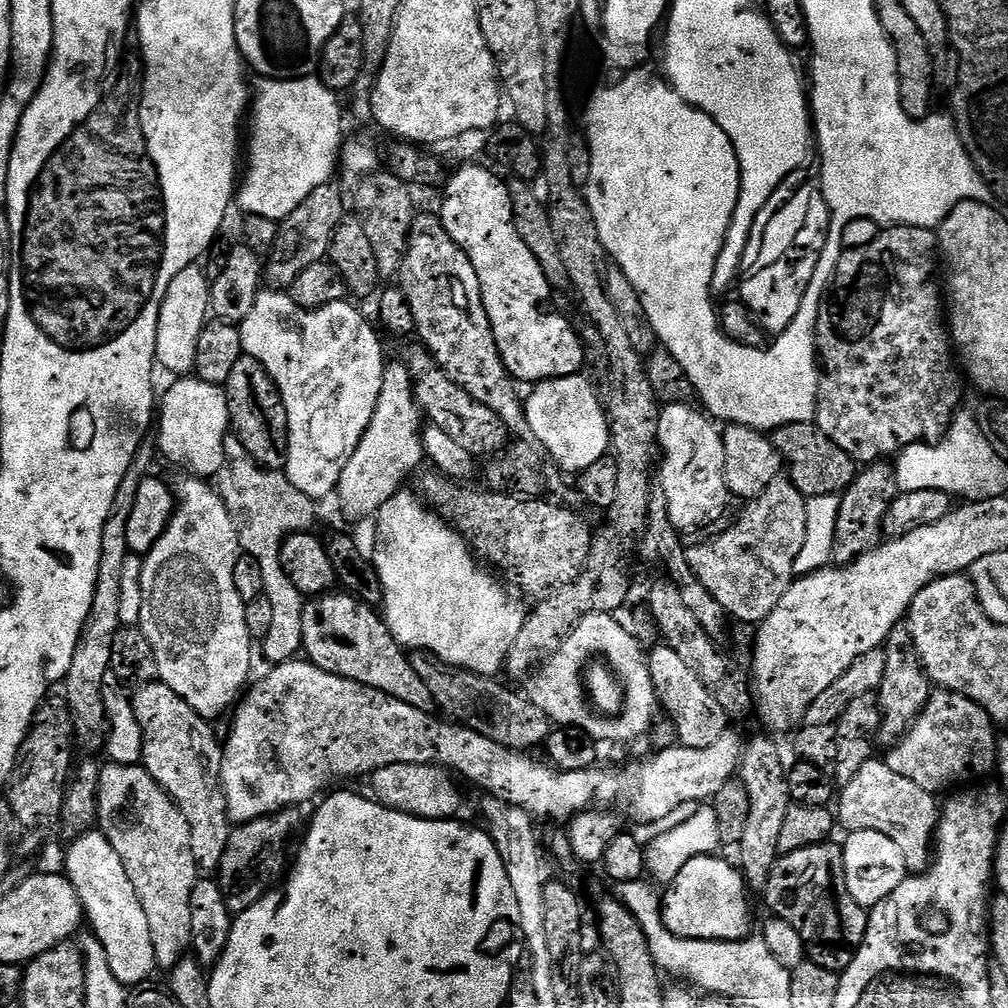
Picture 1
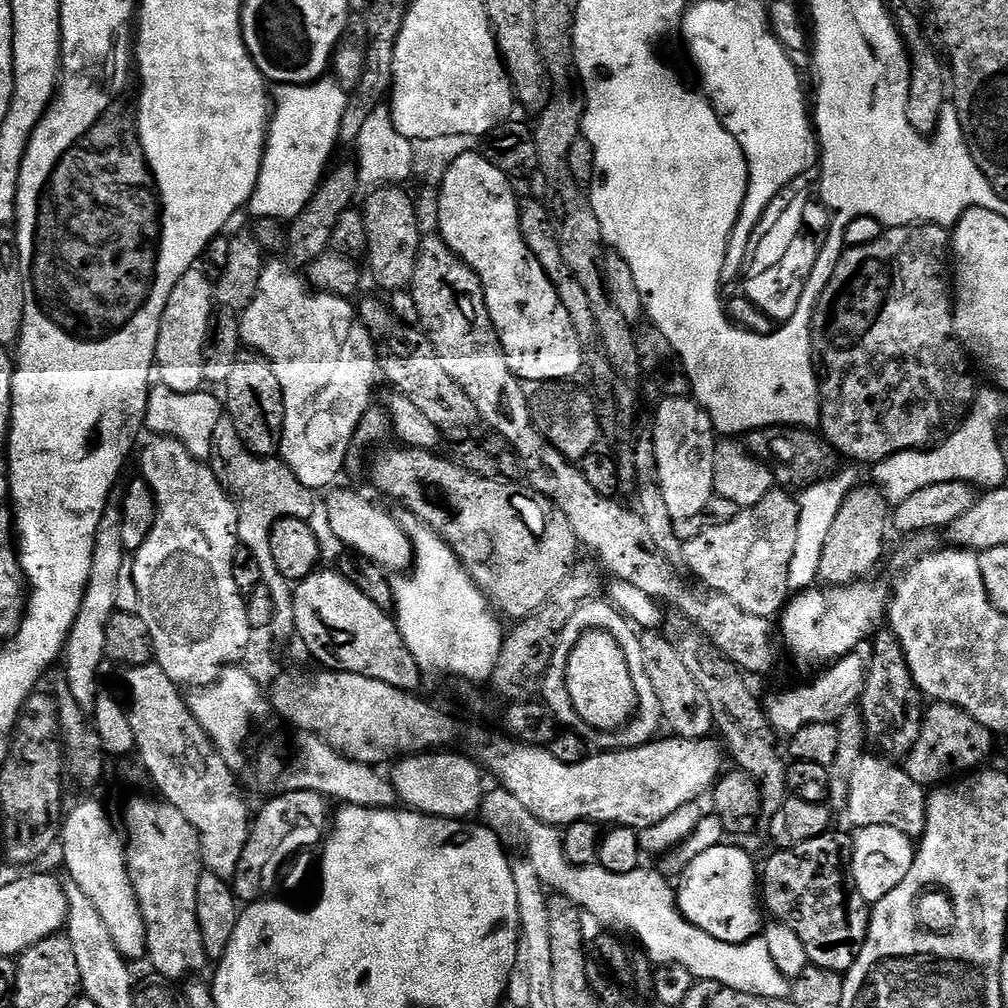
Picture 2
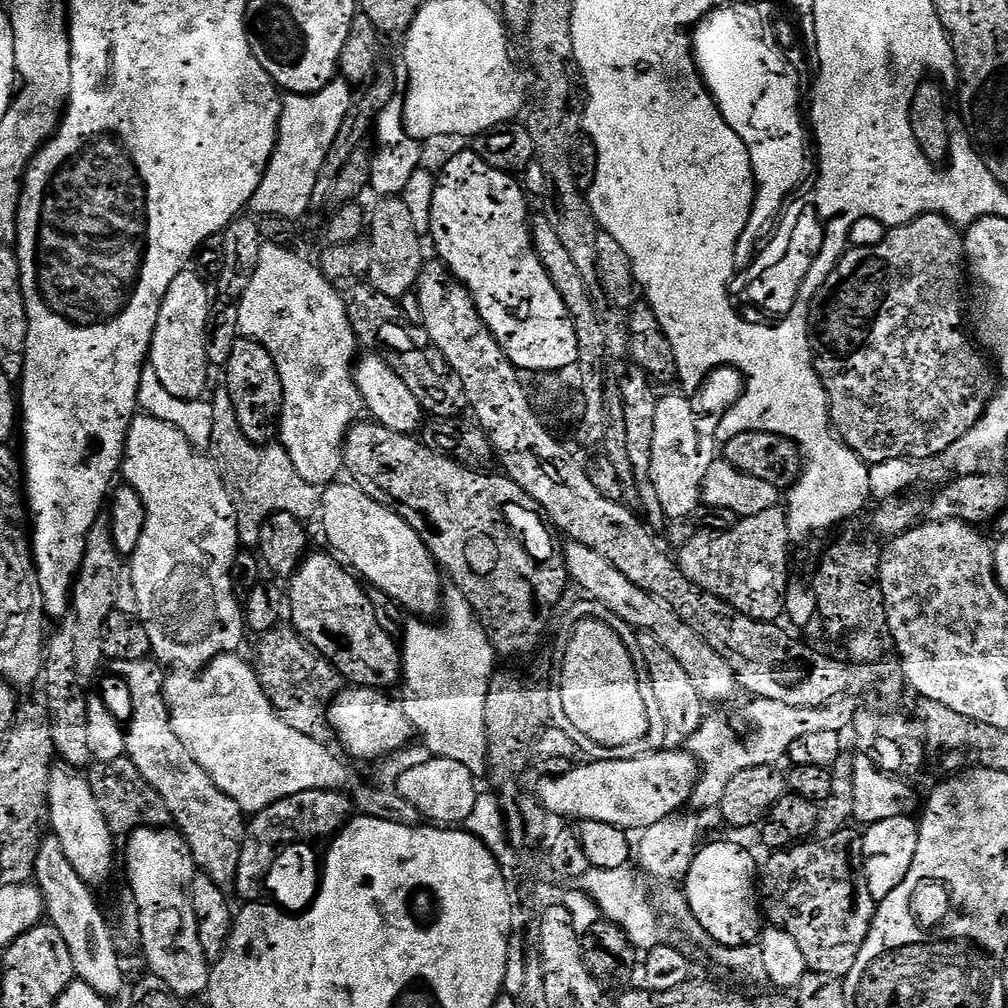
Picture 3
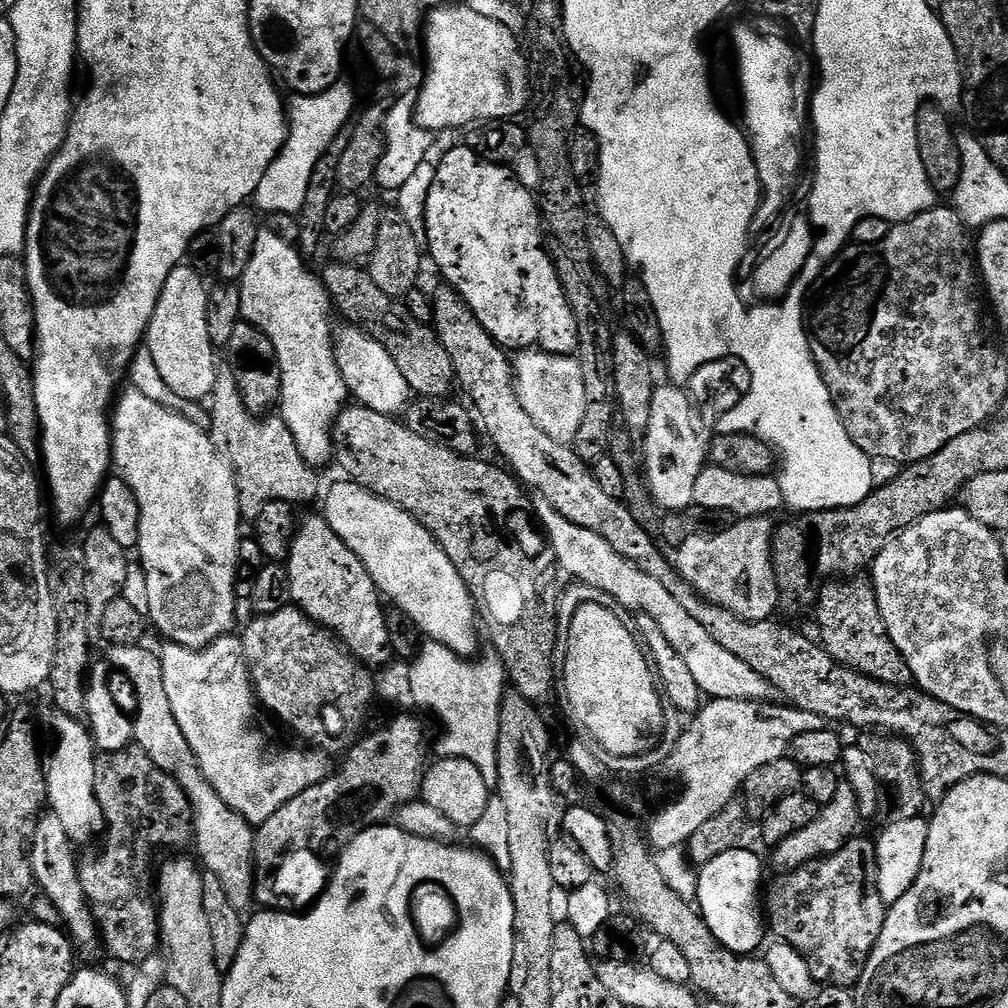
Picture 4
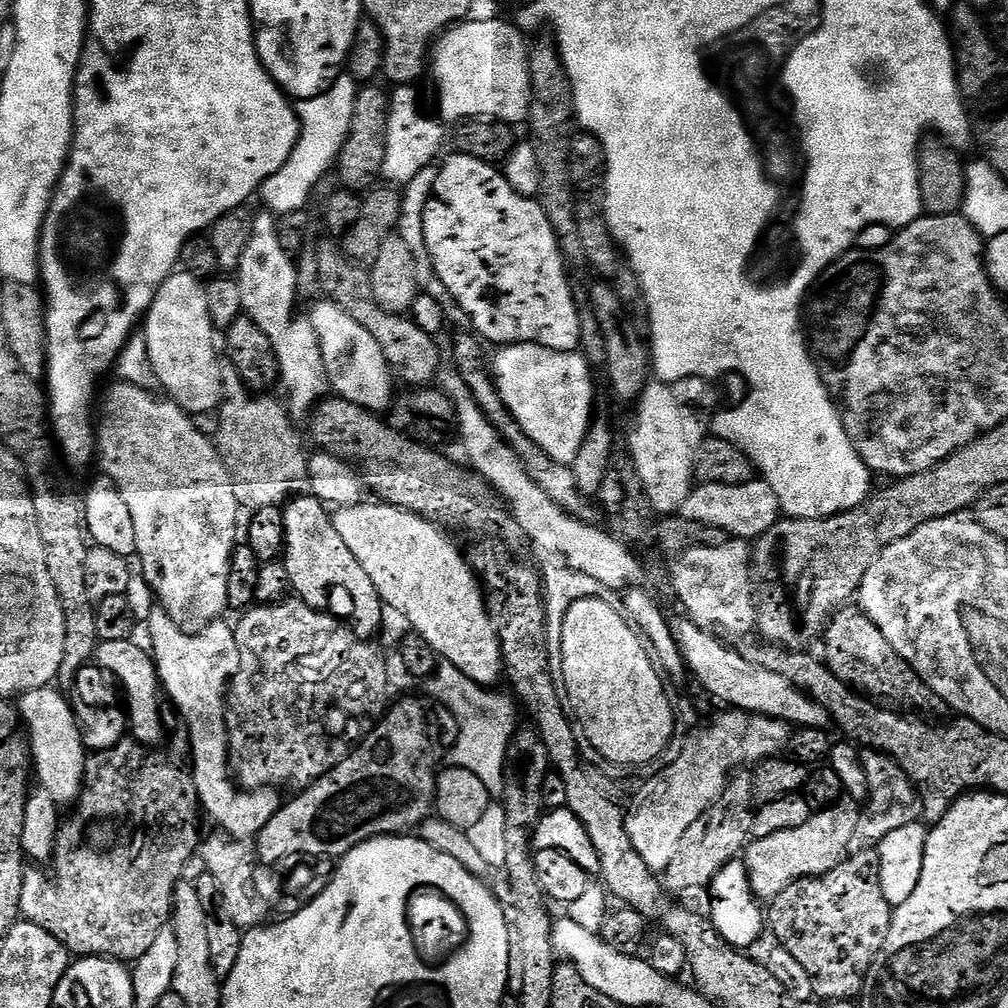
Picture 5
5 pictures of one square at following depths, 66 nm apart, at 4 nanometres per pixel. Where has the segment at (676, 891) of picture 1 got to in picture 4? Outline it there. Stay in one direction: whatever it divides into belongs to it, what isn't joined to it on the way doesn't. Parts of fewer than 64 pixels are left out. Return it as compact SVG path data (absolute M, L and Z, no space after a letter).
M737 846L704 864L698 872L696 904L707 928L720 945L736 955L753 955L765 943L766 918L762 907L762 862L758 855Z

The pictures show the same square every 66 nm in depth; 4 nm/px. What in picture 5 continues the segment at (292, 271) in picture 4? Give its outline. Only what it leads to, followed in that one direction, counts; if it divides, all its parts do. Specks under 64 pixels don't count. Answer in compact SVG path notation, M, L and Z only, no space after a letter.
M257 215L252 222L252 237L238 269L242 286L243 315L250 317L270 338L277 358L280 359L282 388L288 391L287 407L293 417L307 417L321 400L329 395L327 368L320 349L320 337L308 318L292 320L292 311L298 307L296 299L296 266L293 257L280 241L277 217Z

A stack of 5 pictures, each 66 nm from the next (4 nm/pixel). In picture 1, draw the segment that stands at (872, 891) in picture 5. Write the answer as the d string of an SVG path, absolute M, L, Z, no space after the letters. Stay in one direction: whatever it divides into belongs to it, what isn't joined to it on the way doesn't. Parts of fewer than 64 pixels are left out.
M832 843L815 844L802 850L783 853L769 874L769 881L762 891L762 897L768 903L771 915L775 919L790 922L790 926L798 930L807 959L813 964L830 968L839 974L850 966L850 962L856 957L856 951L860 949L868 929L868 912L858 902L854 902L854 898L850 898L850 890L846 886L844 877L842 848L839 843Z

